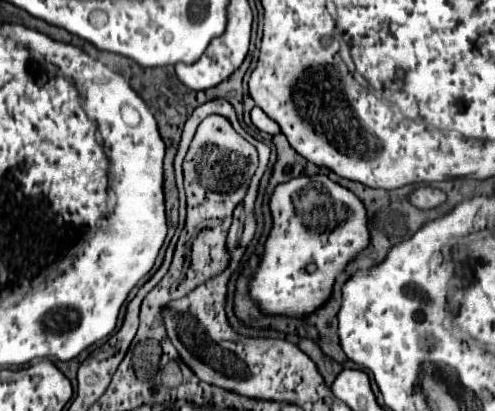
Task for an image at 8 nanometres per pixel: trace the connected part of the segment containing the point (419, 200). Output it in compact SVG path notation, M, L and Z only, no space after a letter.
M420 186L414 192L410 192L408 200L412 206L426 210L426 208L434 208L434 206L442 204L446 200L446 194L438 188L432 188L432 186Z

